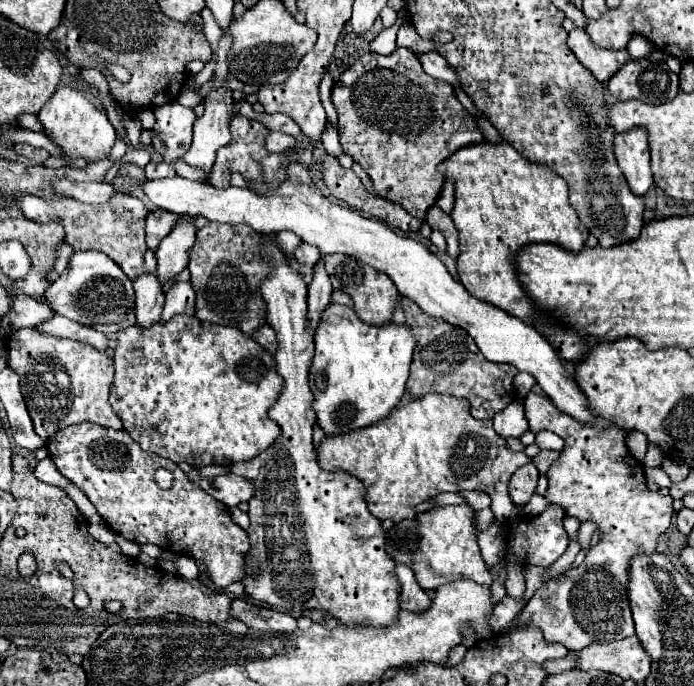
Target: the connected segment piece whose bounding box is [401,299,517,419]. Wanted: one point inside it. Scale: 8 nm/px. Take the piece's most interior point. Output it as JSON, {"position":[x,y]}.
{"position":[446,360]}

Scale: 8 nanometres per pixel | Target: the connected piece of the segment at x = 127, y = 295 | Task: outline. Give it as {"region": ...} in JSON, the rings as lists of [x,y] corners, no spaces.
{"region":[[[77,251],[59,279],[47,287],[45,299],[59,315],[89,325],[105,335],[115,335],[135,325],[133,281],[105,253]]]}

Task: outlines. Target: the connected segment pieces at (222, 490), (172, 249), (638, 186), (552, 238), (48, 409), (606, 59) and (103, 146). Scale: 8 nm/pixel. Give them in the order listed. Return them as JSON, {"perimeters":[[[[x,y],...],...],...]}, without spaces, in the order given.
{"perimeters":[[[[180,463],[179,467],[197,483],[201,489],[205,489],[209,495],[213,495],[217,501],[225,503],[227,507],[239,505],[249,501],[255,495],[255,485],[249,479],[243,479],[239,475],[219,475],[219,477],[199,477],[197,469],[193,469],[187,463]]],[[[187,217],[187,221],[185,223],[177,223],[175,227],[173,227],[173,231],[161,241],[161,245],[157,247],[157,251],[155,251],[155,257],[157,257],[157,279],[159,279],[159,283],[161,285],[165,285],[165,283],[169,283],[169,281],[175,281],[175,277],[187,267],[187,251],[193,247],[193,243],[195,243],[195,227],[189,223],[189,217]]],[[[631,129],[627,133],[615,135],[613,153],[627,179],[629,189],[637,197],[643,197],[653,187],[647,133],[641,129]]],[[[501,141],[497,145],[481,143],[481,145],[463,147],[457,153],[453,153],[449,159],[445,159],[439,165],[439,169],[445,177],[455,179],[455,207],[451,211],[451,219],[453,219],[455,227],[459,229],[461,253],[457,257],[457,273],[459,273],[463,287],[473,297],[477,297],[485,303],[491,303],[491,305],[503,309],[505,313],[533,325],[553,345],[553,349],[559,353],[561,359],[573,361],[573,363],[579,361],[587,353],[587,337],[577,335],[577,331],[573,331],[571,325],[563,323],[555,313],[543,311],[541,307],[537,307],[529,299],[527,291],[523,289],[523,285],[519,281],[517,265],[515,265],[517,251],[527,245],[533,245],[533,243],[551,243],[551,245],[559,245],[573,253],[583,249],[583,245],[589,237],[589,229],[579,221],[579,217],[575,215],[577,211],[569,203],[567,183],[561,177],[557,177],[553,171],[549,171],[547,167],[529,163],[507,141]]],[[[23,327],[5,337],[9,351],[9,367],[21,377],[21,393],[25,397],[35,433],[49,439],[65,425],[93,421],[101,427],[123,429],[121,419],[109,407],[109,387],[113,383],[113,361],[93,347],[39,333],[35,327]]],[[[575,27],[569,33],[567,45],[575,53],[575,57],[593,73],[593,77],[599,83],[607,83],[617,73],[617,69],[621,69],[625,65],[625,61],[631,59],[625,49],[623,51],[607,51],[607,49],[593,45],[589,35],[581,27]]],[[[59,85],[55,93],[47,99],[43,109],[39,111],[39,121],[43,123],[45,131],[51,135],[53,143],[65,149],[65,155],[71,159],[83,157],[87,161],[99,161],[105,159],[109,149],[115,143],[115,129],[109,123],[107,115],[99,111],[91,99],[75,85]]]]}

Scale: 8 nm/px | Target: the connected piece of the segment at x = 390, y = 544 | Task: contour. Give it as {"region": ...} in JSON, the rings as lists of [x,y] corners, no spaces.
{"region":[[[469,505],[433,507],[419,513],[415,519],[399,521],[387,531],[387,553],[393,561],[413,567],[421,589],[437,589],[457,579],[473,579],[491,585],[491,575],[477,543],[475,511]]]}

